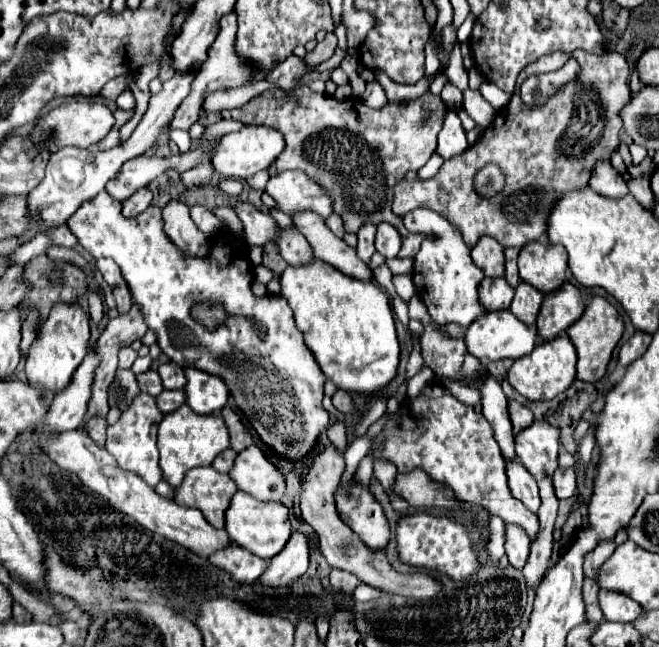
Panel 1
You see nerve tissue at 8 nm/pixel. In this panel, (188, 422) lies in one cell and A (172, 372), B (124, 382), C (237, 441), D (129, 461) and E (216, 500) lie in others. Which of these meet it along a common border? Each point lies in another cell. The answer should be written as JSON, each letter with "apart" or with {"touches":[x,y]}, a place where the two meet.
{"A":"apart","B":"apart","C":{"touches":[226,427]},"D":{"touches":[158,448]},"E":{"touches":[188,470]}}

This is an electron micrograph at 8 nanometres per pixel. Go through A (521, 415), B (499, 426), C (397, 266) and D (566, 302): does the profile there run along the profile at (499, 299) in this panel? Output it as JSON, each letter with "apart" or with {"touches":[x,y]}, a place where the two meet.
{"A":"apart","B":"apart","C":"apart","D":"apart"}

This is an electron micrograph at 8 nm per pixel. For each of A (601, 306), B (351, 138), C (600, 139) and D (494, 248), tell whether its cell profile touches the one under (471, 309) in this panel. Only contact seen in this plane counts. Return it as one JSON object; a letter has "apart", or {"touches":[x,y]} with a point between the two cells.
{"A":"apart","B":{"touches":[407,228]},"C":{"touches":[443,218]},"D":{"touches":[475,263]}}

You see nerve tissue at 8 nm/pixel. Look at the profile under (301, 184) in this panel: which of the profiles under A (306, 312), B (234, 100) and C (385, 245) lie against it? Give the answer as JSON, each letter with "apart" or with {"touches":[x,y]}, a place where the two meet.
{"A":"apart","B":"apart","C":"apart"}

